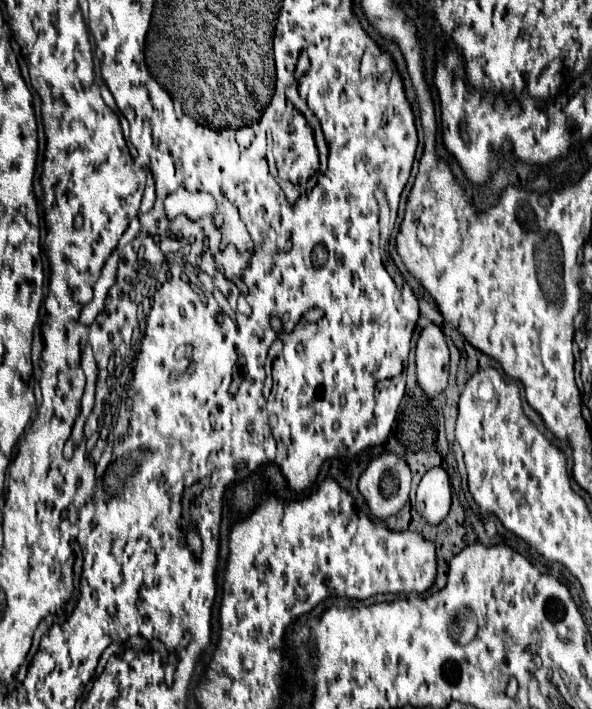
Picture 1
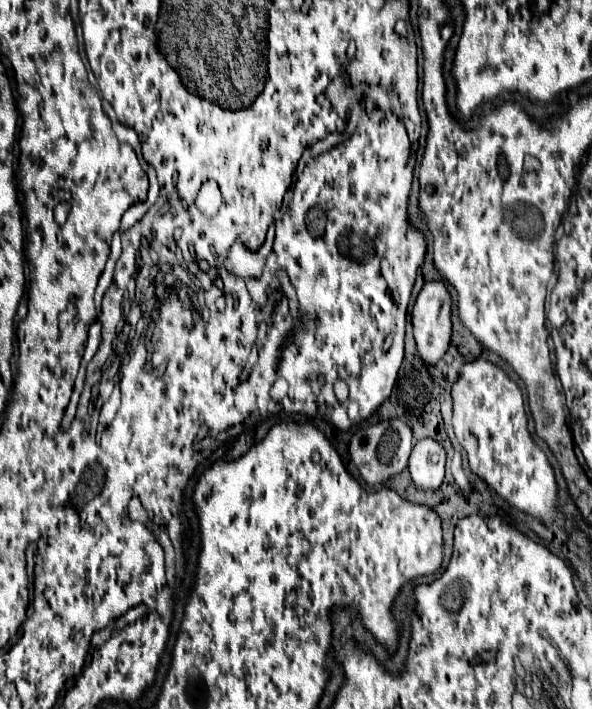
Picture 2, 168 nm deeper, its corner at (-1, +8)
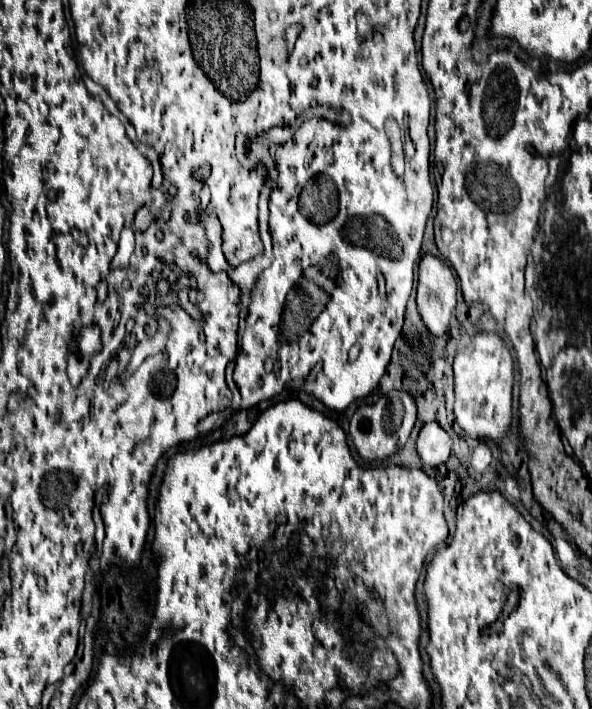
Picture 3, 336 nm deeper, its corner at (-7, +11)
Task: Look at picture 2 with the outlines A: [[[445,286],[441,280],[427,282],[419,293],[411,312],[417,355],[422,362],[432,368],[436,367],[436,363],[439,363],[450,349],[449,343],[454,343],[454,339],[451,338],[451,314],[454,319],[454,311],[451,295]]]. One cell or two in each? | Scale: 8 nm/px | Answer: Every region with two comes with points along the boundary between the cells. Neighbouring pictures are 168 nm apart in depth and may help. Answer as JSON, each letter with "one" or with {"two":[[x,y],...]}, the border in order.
{"A":"one"}

